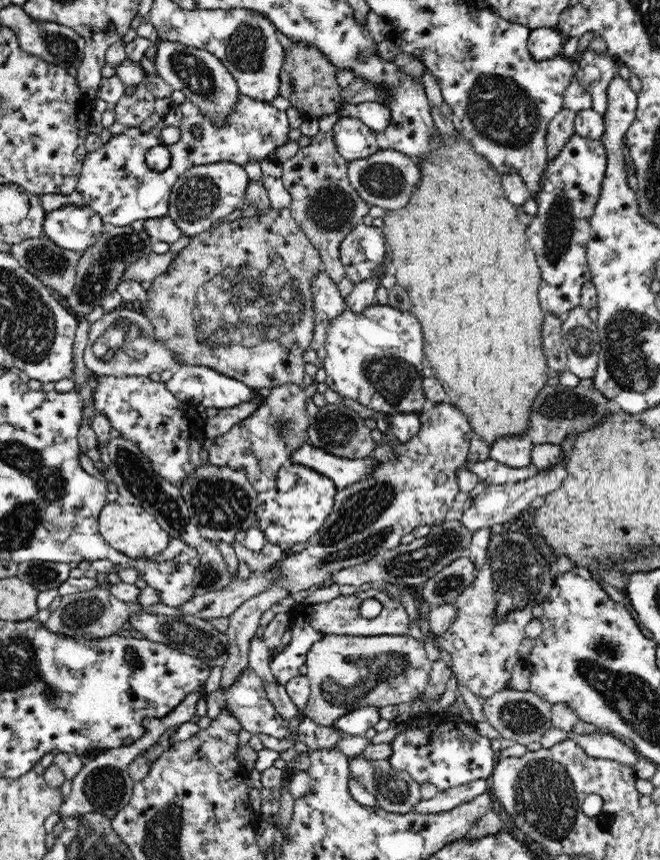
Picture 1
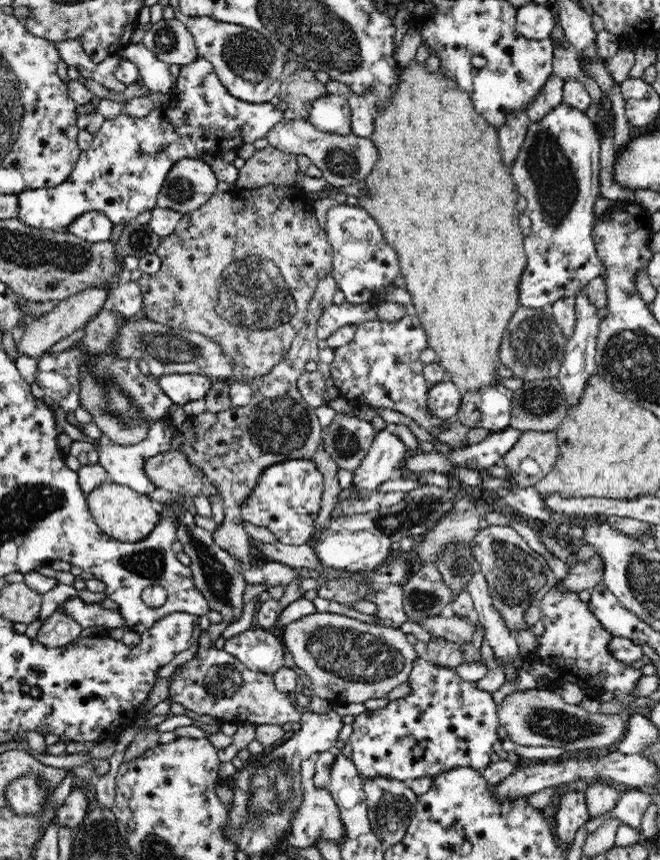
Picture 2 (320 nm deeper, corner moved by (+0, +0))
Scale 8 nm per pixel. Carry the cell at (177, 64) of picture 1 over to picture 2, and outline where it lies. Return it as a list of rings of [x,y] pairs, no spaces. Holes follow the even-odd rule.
[[[174,18],[162,20],[145,32],[144,46],[166,64],[188,66],[190,62],[196,62],[200,58],[195,40],[190,31]]]

